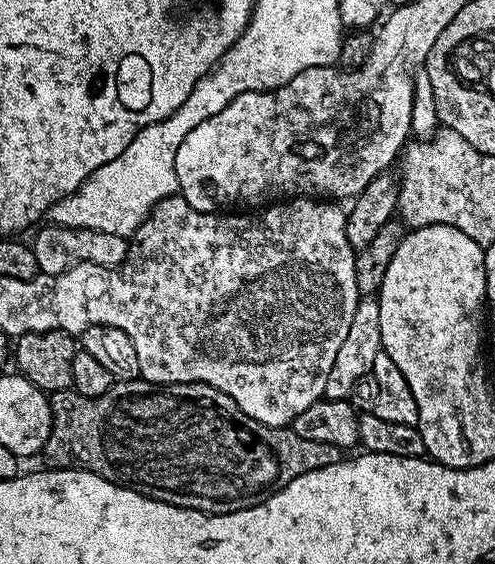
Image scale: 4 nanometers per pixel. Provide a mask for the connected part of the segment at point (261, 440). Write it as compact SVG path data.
M122 380L113 383L112 388L106 390L106 394L102 394L99 398L86 398L82 394L69 390L53 392L50 399L52 401L52 429L43 455L48 456L47 463L51 467L84 468L87 472L98 474L118 486L140 492L143 496L173 504L179 508L193 508L196 512L207 512L213 516L221 516L224 512L237 512L252 504L259 504L260 501L271 496L277 488L285 488L294 478L310 470L322 470L322 466L337 464L342 459L342 449L338 446L330 446L327 442L314 442L310 438L298 438L298 434L288 426L282 428L266 426L247 416L234 402L234 398L214 390L214 386L205 384L151 384L149 380Z

